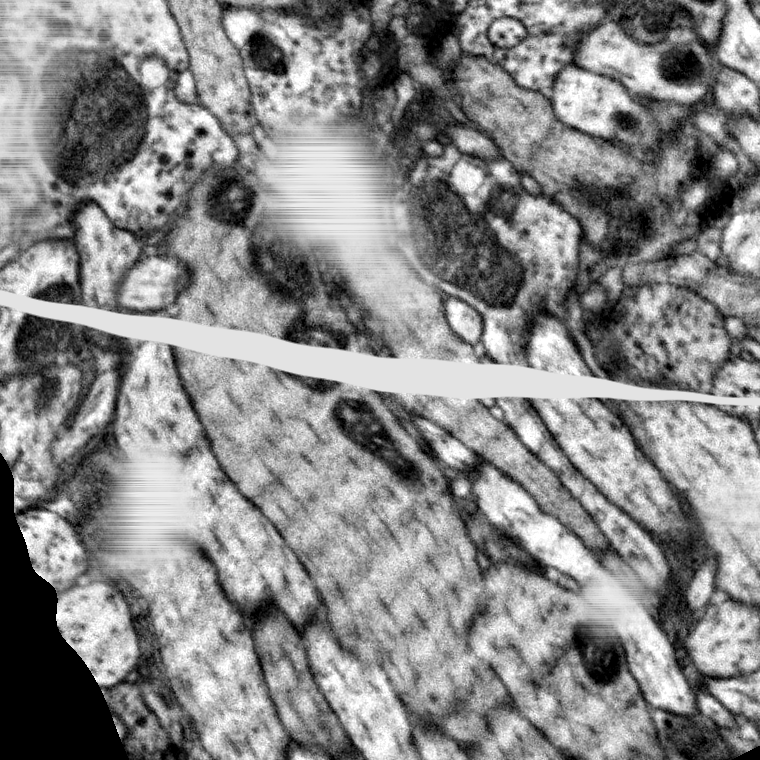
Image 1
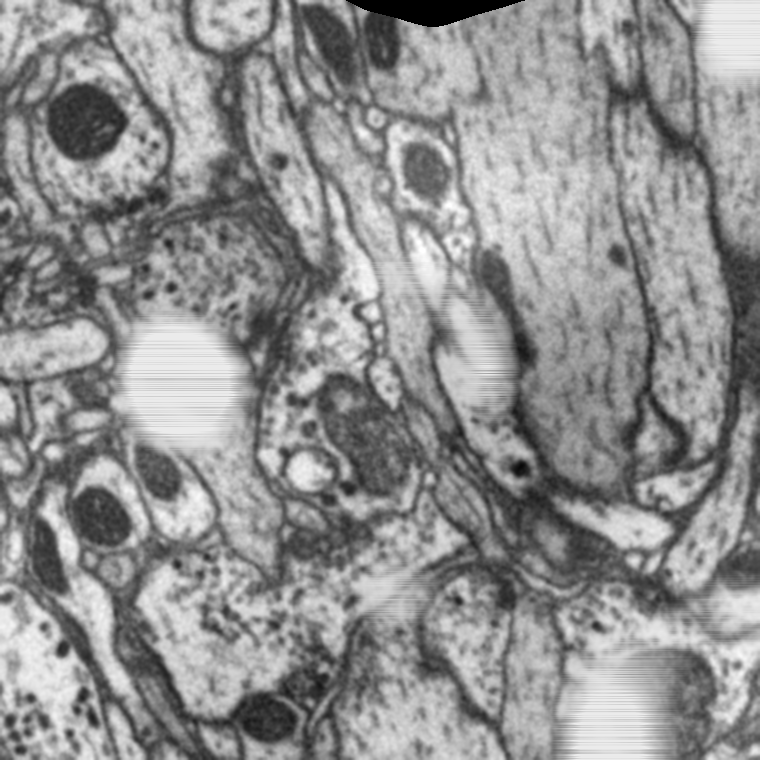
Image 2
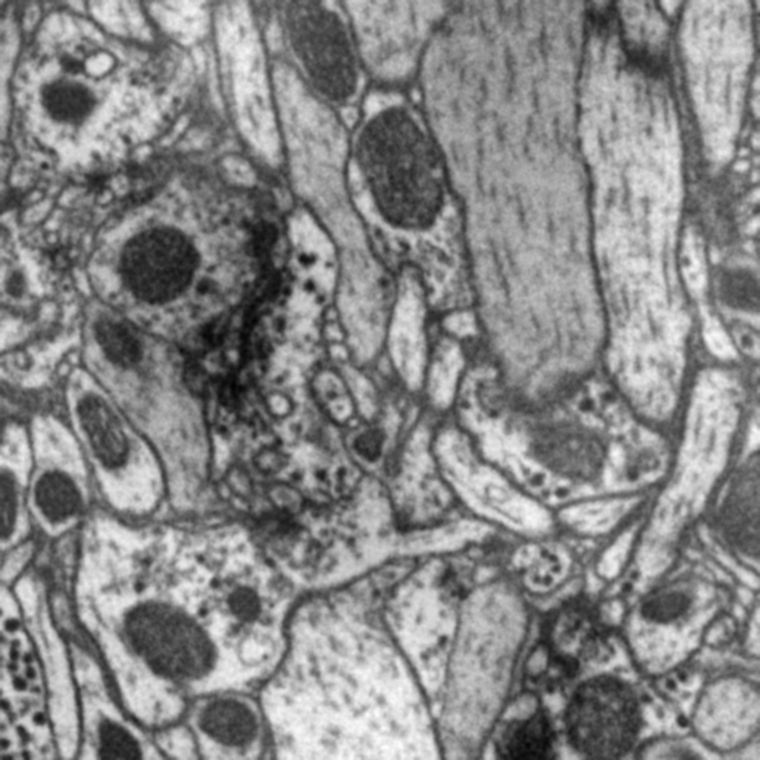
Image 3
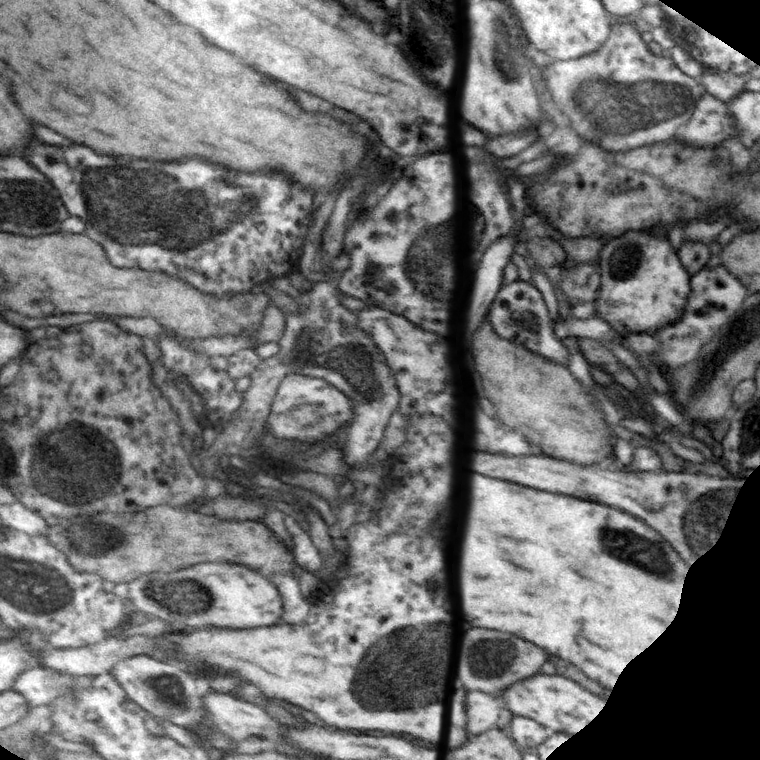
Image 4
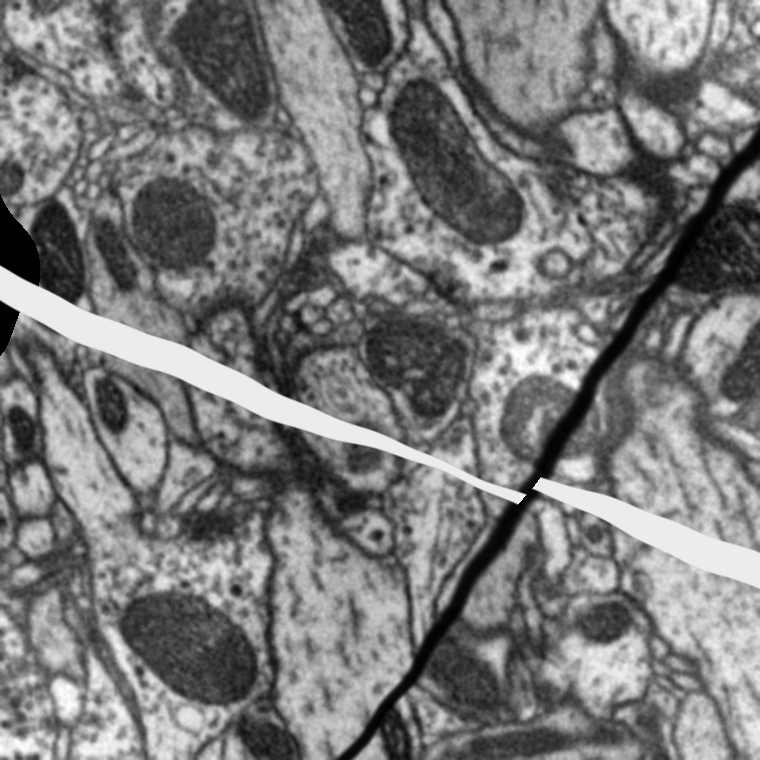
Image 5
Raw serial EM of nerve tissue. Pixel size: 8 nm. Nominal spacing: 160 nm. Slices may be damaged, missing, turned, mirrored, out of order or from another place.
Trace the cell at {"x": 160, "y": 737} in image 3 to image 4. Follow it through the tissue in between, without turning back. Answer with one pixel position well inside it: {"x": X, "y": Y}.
{"x": 485, "y": 710}

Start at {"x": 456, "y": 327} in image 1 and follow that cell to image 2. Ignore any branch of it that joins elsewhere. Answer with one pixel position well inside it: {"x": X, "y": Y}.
{"x": 384, "y": 375}

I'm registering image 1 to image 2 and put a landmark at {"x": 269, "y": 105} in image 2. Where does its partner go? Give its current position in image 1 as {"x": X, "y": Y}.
{"x": 678, "y": 549}

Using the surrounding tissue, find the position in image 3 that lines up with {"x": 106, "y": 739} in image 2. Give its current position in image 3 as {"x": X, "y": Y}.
{"x": 42, "y": 716}

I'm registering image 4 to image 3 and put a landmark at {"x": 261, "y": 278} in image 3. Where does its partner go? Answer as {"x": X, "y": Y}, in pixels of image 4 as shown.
{"x": 154, "y": 388}

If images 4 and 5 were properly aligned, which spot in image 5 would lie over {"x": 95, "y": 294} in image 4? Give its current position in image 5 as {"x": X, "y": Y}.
{"x": 324, "y": 141}

